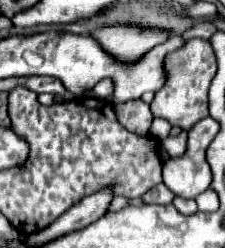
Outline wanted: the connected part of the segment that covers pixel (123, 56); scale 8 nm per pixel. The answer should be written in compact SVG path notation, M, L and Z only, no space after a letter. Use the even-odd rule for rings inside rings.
M108 25L108 27L98 27L90 33L98 45L112 53L112 57L132 63L138 61L148 49L168 41L168 31L158 29L158 27L134 27L134 25Z

